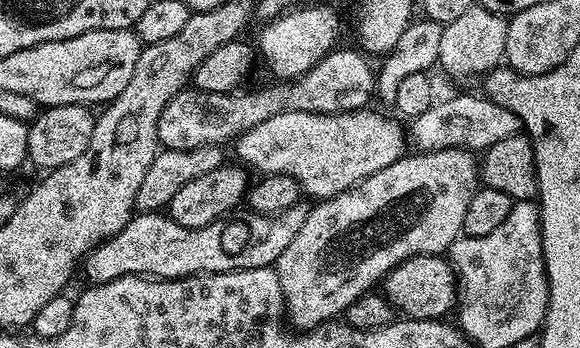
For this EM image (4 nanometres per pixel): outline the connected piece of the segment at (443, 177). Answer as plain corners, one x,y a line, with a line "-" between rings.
464,149
414,153
398,158
389,168
381,168
381,172
337,196
316,201
315,207
308,209
305,224
273,267
281,280
286,317
296,331
306,332
322,322
338,319
349,304
374,291
397,264
418,254
442,255
463,234
465,208
469,208
469,200
481,182
476,155

